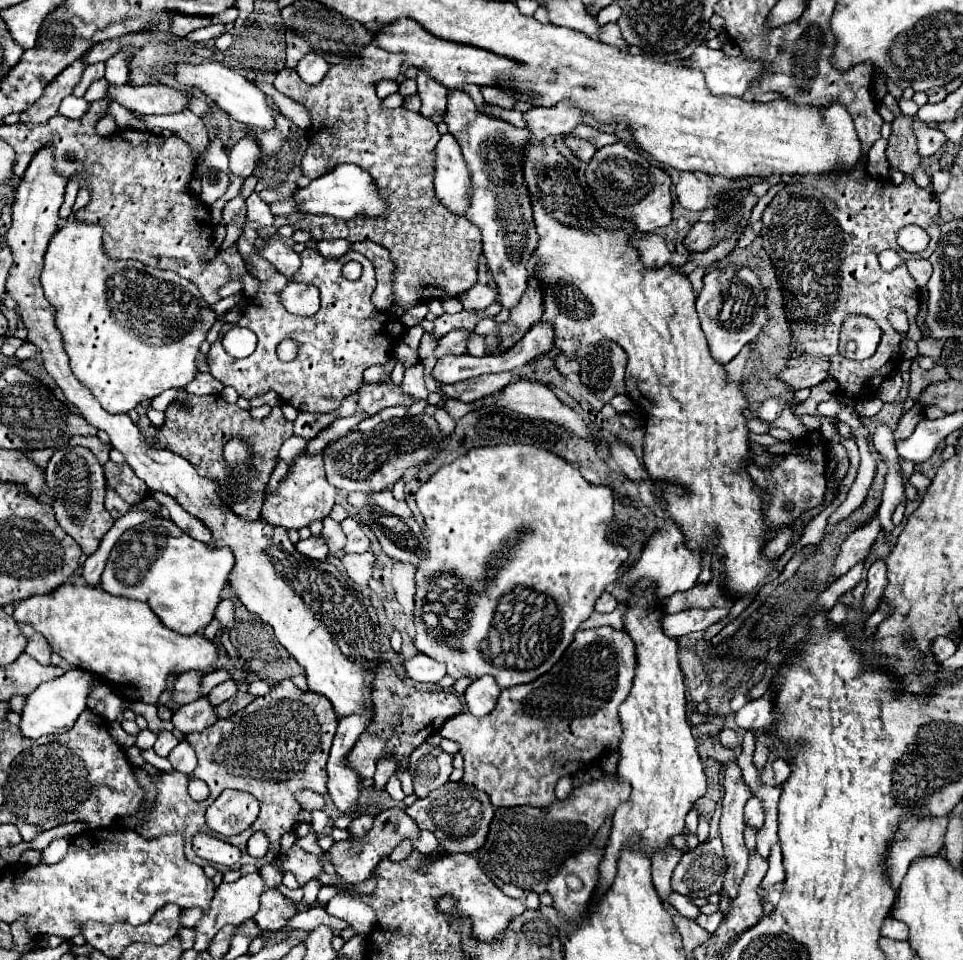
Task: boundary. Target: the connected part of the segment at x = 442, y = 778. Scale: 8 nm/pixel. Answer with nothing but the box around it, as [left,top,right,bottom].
[409,741,453,797]

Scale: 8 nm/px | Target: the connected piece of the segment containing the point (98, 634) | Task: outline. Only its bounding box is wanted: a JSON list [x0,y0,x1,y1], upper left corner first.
[13,585,245,703]

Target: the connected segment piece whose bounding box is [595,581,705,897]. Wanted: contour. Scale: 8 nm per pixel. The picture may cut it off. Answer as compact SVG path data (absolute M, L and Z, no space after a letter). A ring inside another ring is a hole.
M641 581L637 585L637 589L633 591L631 603L629 603L629 611L625 613L625 631L631 635L633 643L635 643L635 651L637 651L637 675L633 679L633 687L631 687L631 695L625 699L625 703L619 707L619 719L623 723L623 739L621 739L621 759L619 759L619 769L617 769L617 777L621 781L627 781L631 785L631 797L621 803L613 815L613 825L611 825L611 833L609 833L609 841L603 853L603 859L599 863L599 883L597 883L597 891L599 897L613 885L613 879L617 875L617 861L619 855L623 851L623 847L627 843L631 843L635 837L639 839L641 851L645 851L649 857L653 857L657 853L657 849L667 849L671 847L671 837L681 835L685 831L685 815L689 813L691 805L705 795L705 773L703 773L703 765L697 753L697 741L691 733L691 725L687 723L687 713L685 713L685 677L683 671L679 667L679 641L671 639L663 633L659 619L663 615L659 615L659 611L651 613L649 607L655 605L655 601L659 601L653 593L651 583Z

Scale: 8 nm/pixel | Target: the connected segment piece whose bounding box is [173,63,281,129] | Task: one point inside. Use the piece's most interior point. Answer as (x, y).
(244, 101)

